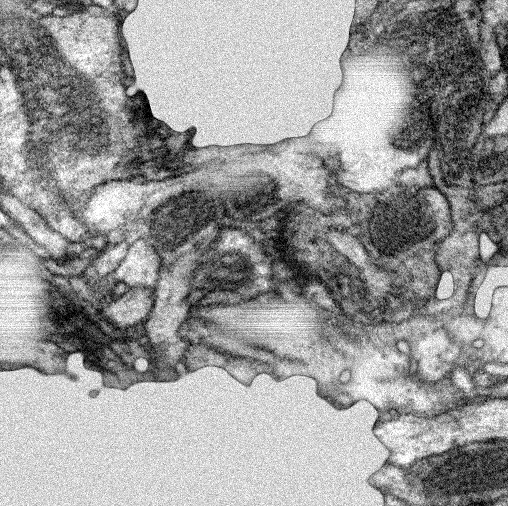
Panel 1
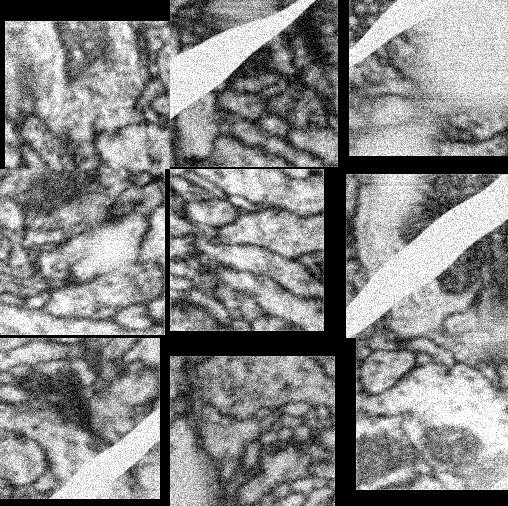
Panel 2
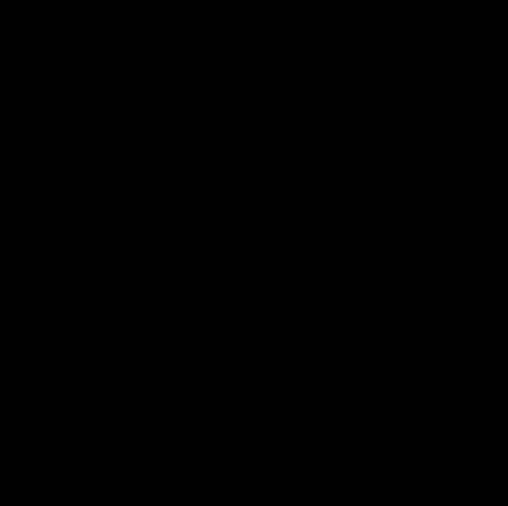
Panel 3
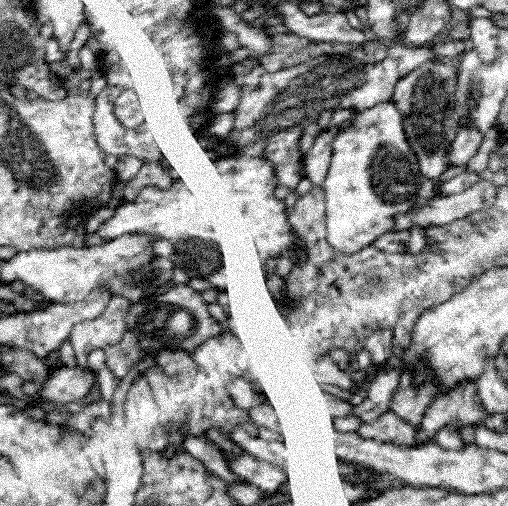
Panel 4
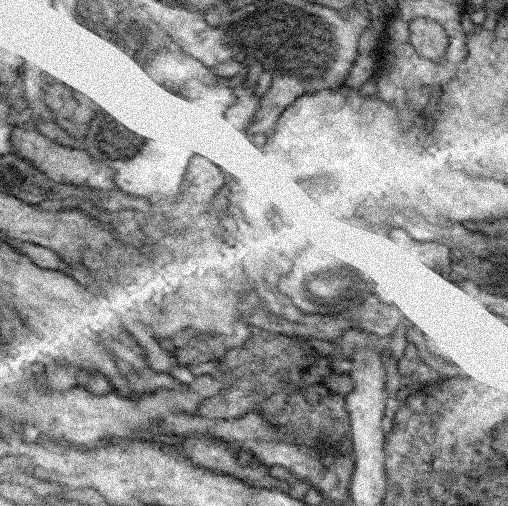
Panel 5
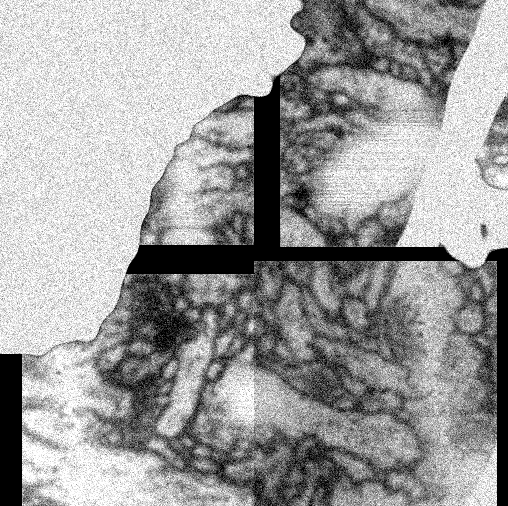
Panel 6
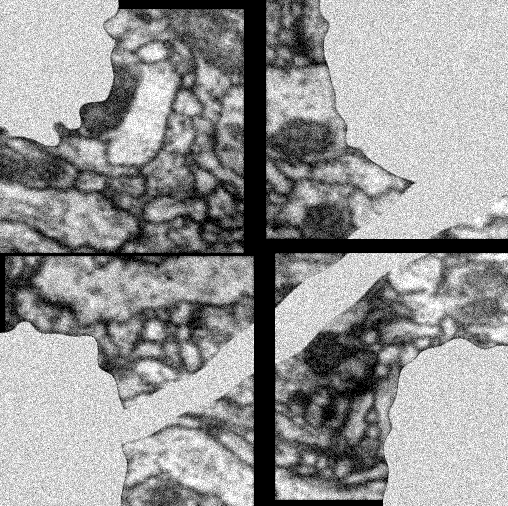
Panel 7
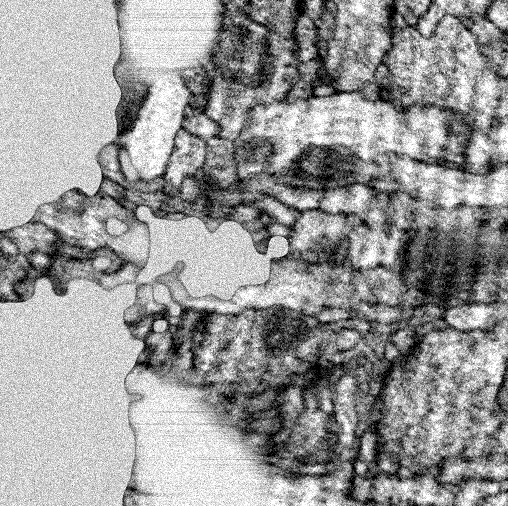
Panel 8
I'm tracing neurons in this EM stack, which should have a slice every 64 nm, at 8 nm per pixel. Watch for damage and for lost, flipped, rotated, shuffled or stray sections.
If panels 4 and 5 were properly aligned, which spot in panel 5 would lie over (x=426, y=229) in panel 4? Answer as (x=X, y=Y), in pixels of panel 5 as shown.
(x=74, y=186)

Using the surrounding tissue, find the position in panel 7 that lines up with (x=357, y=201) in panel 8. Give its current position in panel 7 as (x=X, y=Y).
(x=350, y=170)

